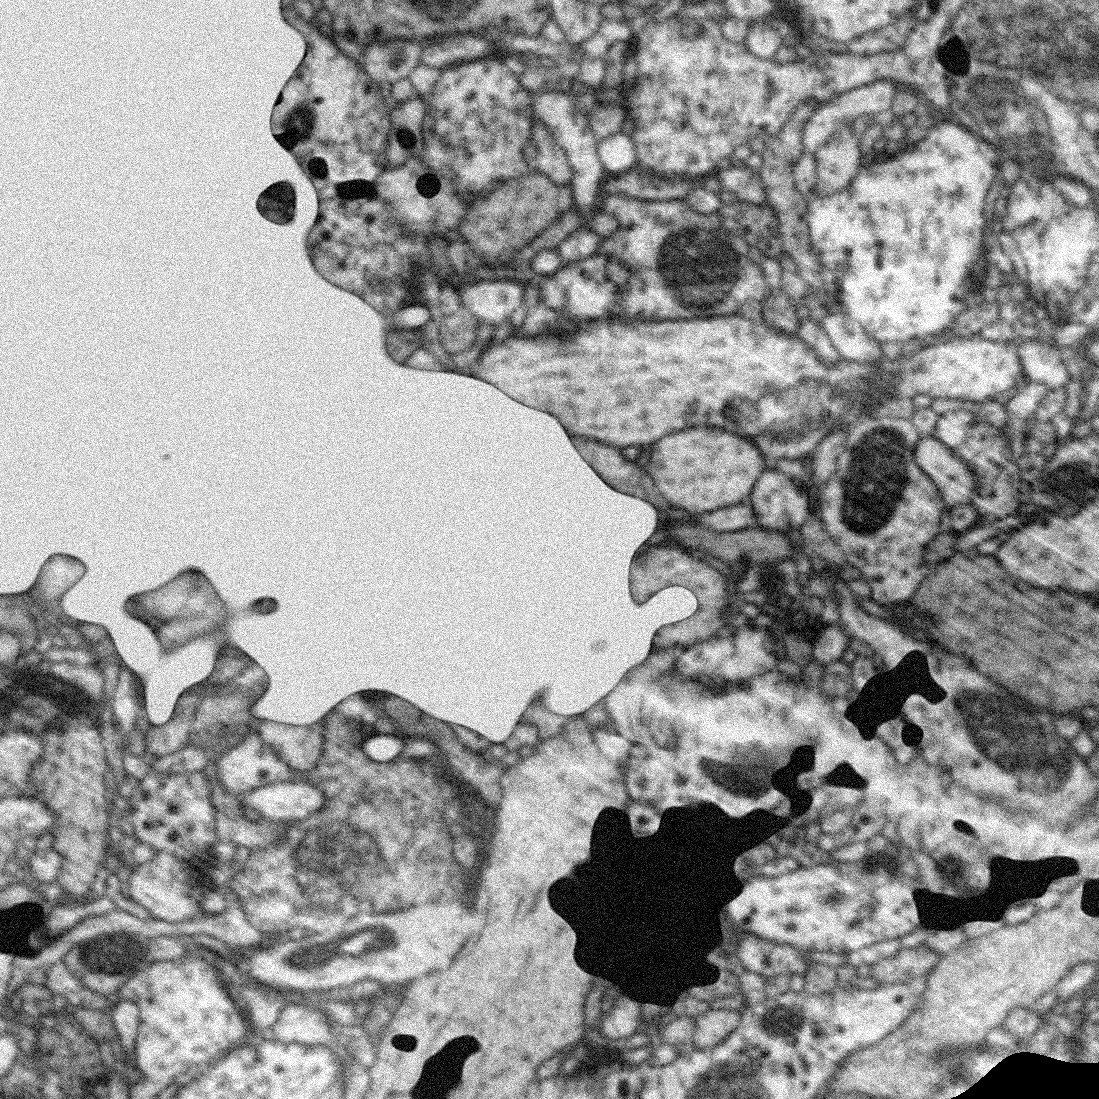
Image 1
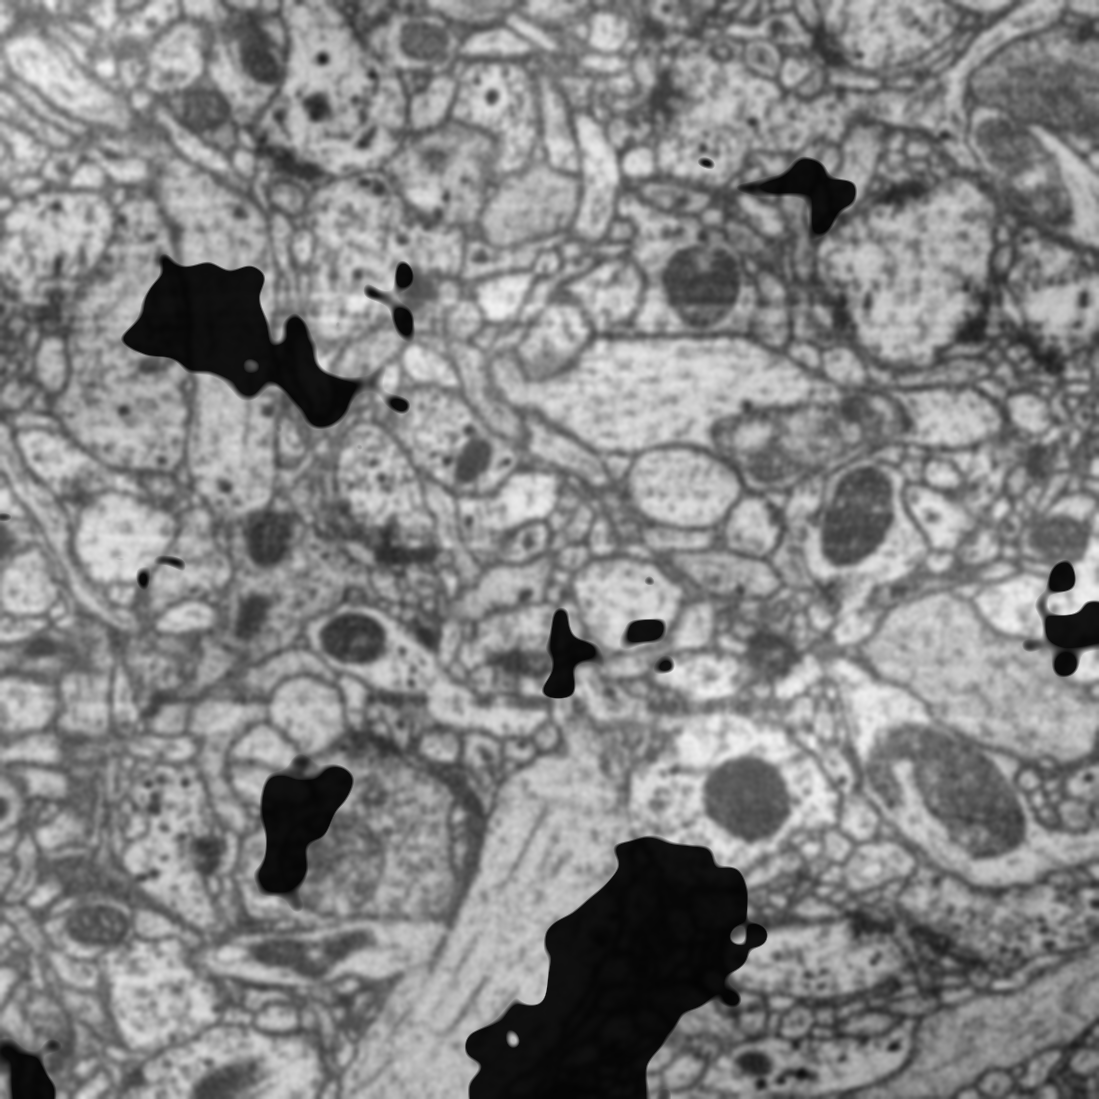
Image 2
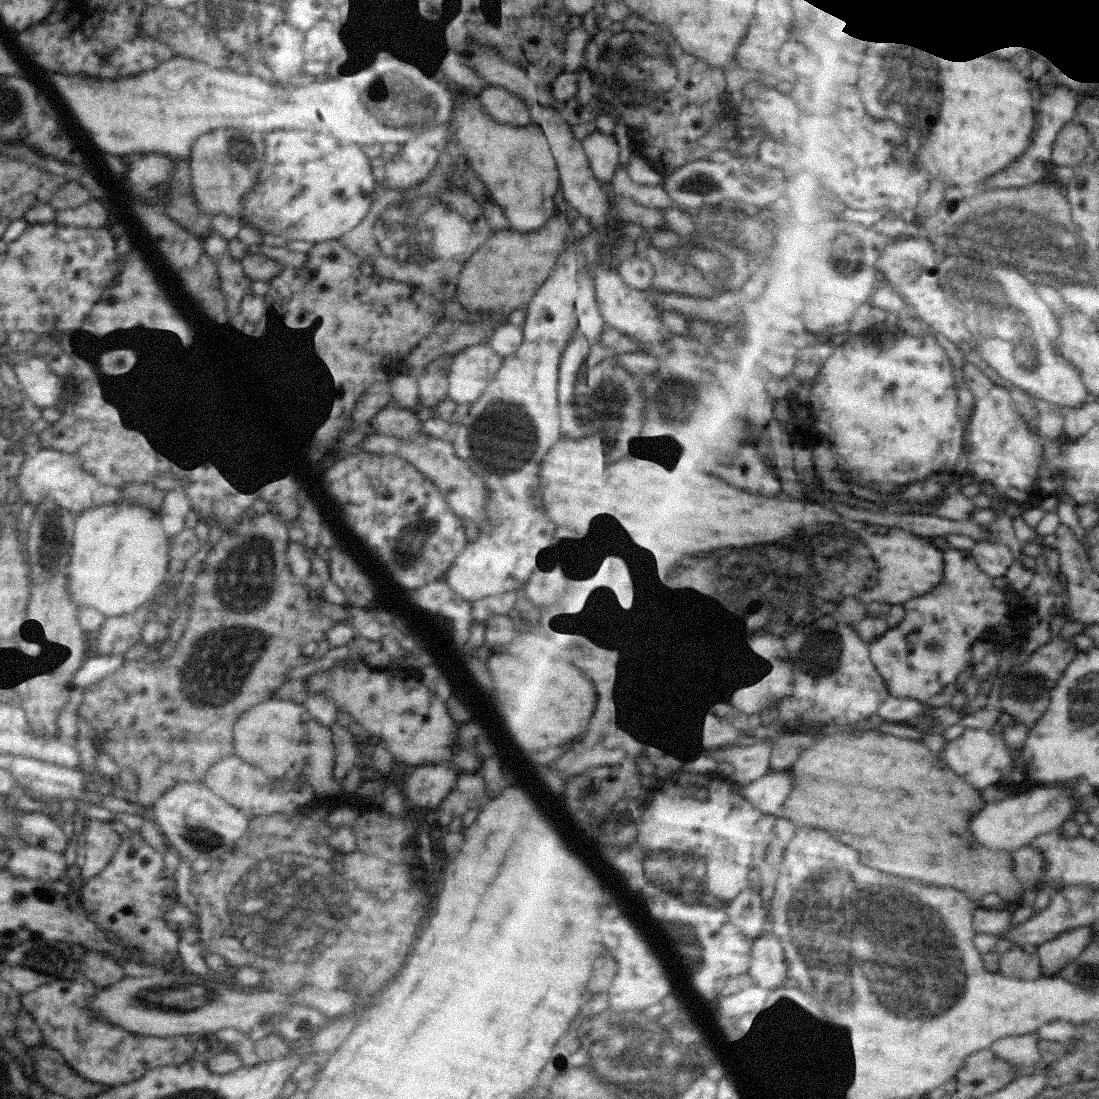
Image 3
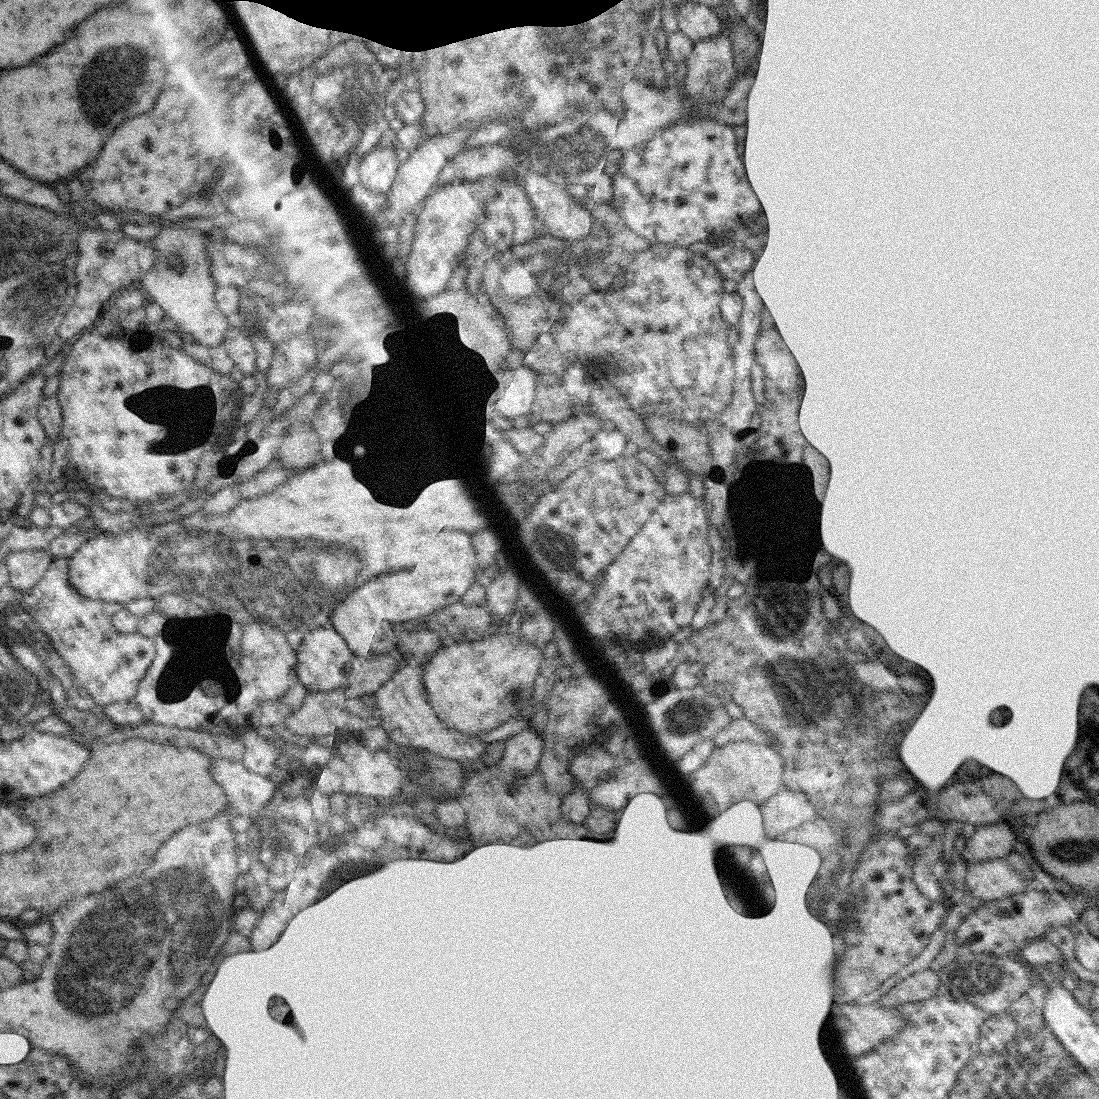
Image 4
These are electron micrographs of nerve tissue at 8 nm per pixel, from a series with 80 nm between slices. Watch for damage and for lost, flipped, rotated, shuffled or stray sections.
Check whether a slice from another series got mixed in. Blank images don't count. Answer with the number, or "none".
none

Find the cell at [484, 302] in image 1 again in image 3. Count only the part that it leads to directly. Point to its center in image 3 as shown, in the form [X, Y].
[471, 371]

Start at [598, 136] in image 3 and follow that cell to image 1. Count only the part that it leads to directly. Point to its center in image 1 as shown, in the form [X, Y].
[577, 21]

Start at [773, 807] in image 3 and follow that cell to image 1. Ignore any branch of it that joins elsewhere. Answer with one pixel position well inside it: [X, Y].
[879, 508]

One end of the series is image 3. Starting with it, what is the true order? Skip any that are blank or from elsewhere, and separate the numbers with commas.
3, 4, 2, 1

